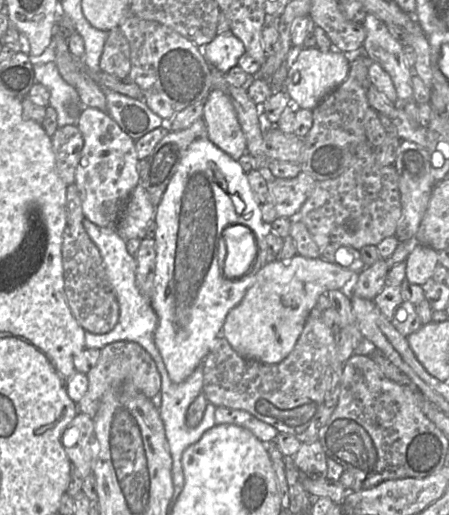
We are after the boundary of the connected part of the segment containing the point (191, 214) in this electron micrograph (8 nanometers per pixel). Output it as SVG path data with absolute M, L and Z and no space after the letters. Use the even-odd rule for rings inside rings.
M208 137L194 140L188 147L180 164L170 179L161 201L156 206L156 268L154 289L150 304L158 317L154 342L164 361L168 376L173 383L183 382L202 363L221 335L229 311L243 299L246 290L255 282L255 277L265 261L265 235L268 226L262 220L247 174L238 161L214 145ZM245 225L257 241L257 254L249 270L240 278L227 279L219 266L219 240L228 226Z

